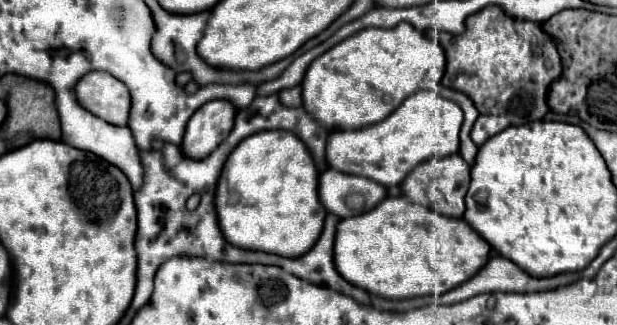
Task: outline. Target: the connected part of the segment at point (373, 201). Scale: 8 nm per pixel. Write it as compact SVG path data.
M325 170L319 176L319 200L323 208L337 218L351 218L373 210L385 198L385 188L361 176L345 176L337 170Z

